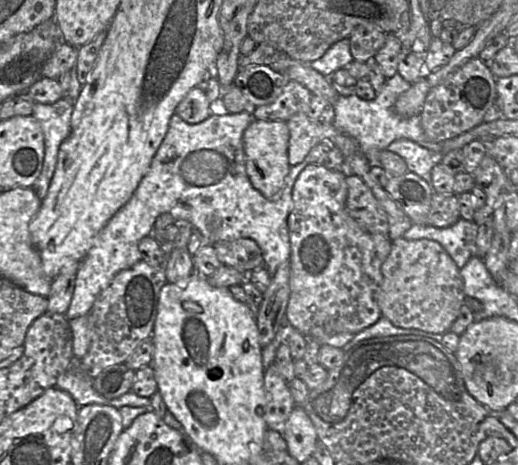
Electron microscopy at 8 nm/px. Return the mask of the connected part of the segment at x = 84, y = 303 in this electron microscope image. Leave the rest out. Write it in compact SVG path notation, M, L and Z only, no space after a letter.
M252 110L237 114L211 114L198 124L189 124L176 113L172 115L168 131L153 157L148 172L130 199L96 236L93 246L80 262L72 300L66 312L68 320L87 315L100 292L108 287L117 273L143 260L138 247L139 242L143 237L152 234L157 217L163 213L170 213L177 222L183 220L190 222L210 244L238 238L253 239L261 248L264 267L271 277L281 264L290 261L288 217L292 211L289 201L291 189L287 183L286 189L285 185L283 186L278 200L267 199L253 187L246 172L243 133L253 119Z

